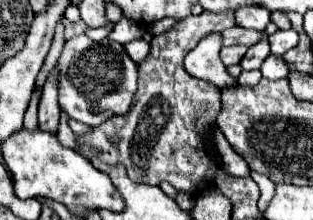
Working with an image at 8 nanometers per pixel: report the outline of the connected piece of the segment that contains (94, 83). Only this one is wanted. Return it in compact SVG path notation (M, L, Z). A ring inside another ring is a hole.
M74 35L66 41L60 55L60 107L70 119L98 127L114 115L126 115L130 111L136 85L138 65L130 59L122 43L112 39L92 41L86 35Z

